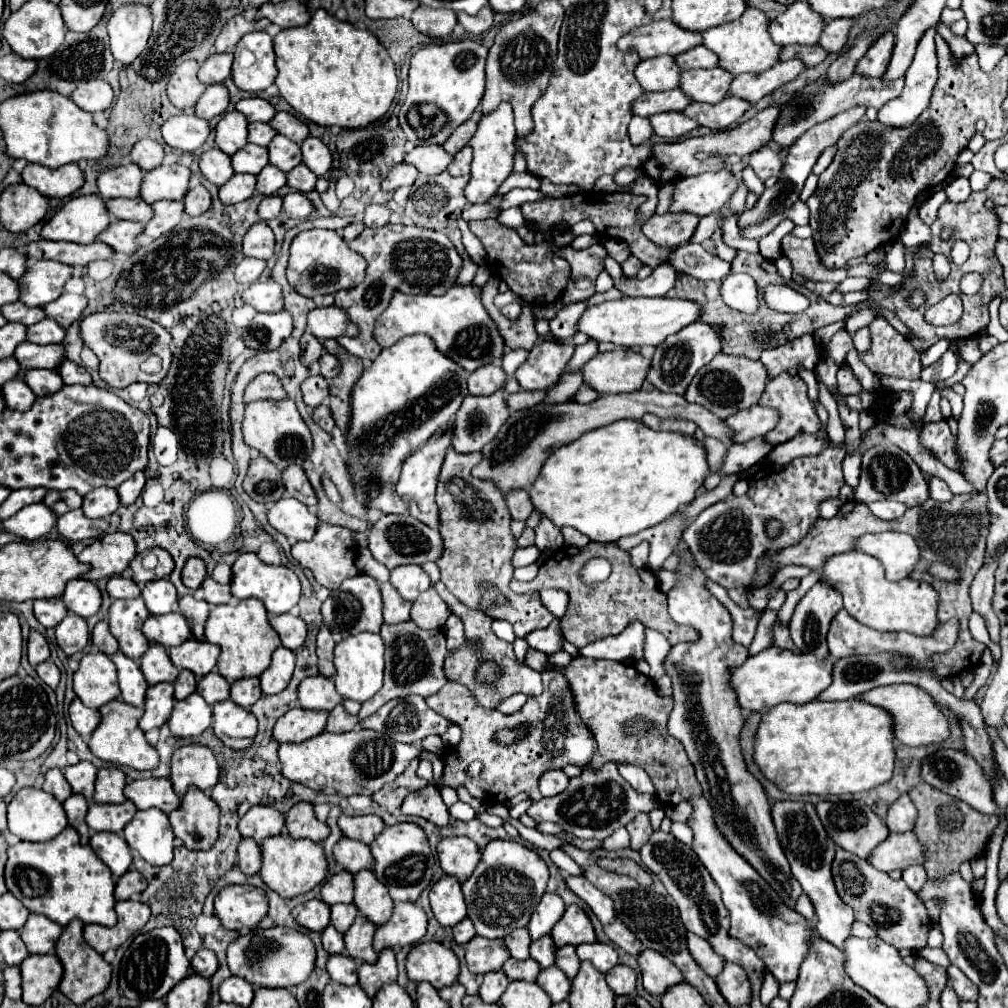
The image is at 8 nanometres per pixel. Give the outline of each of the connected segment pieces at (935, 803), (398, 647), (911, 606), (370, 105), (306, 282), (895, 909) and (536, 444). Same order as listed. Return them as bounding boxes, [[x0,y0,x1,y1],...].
[[909,783,997,879],[359,621,447,723],[819,549,939,635],[273,9,397,129],[287,229,365,297],[833,849,932,951],[473,389,733,495]]

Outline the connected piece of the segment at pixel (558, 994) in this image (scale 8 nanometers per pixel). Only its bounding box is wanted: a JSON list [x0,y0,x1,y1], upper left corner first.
[537,965,571,1003]

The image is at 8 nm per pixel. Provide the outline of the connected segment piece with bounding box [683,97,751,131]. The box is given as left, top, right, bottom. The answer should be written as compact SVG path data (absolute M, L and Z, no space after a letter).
M727 97L721 103L707 105L707 103L689 103L683 109L683 115L695 119L699 125L709 127L711 131L725 129L741 119L741 115L751 107L751 103L735 97Z

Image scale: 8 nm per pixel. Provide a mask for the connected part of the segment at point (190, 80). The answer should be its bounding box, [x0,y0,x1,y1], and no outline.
[167,59,207,111]

